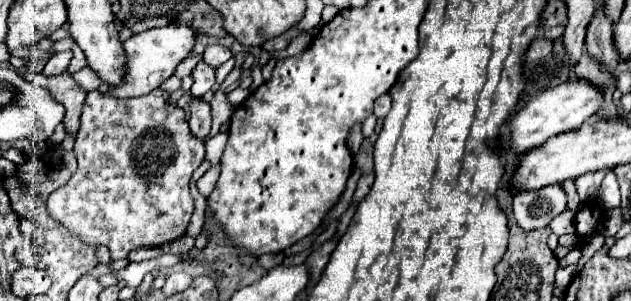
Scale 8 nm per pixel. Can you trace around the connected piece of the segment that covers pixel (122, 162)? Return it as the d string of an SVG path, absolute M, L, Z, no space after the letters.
M156 89L148 95L118 99L112 95L90 91L84 103L78 137L74 143L78 169L72 179L48 197L50 215L78 233L86 243L106 245L112 259L124 259L136 247L160 247L186 235L186 227L194 213L190 195L190 177L204 161L204 143L196 141L188 129L184 109L170 103L170 93Z

